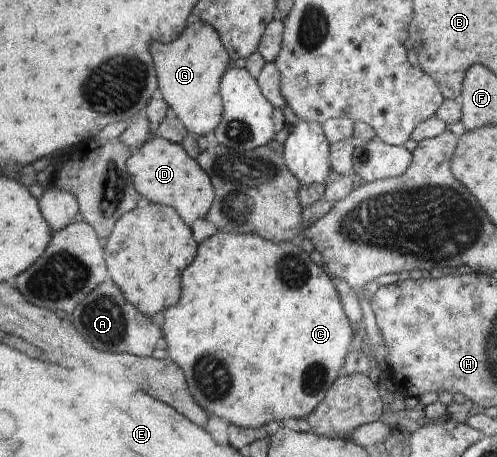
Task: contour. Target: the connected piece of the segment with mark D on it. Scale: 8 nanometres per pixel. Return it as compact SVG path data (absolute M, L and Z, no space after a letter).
M157 136L147 140L135 150L127 162L131 181L138 192L153 204L169 205L179 212L187 225L204 218L210 211L214 193L207 174L199 167L199 162L183 149L181 144L167 141Z

